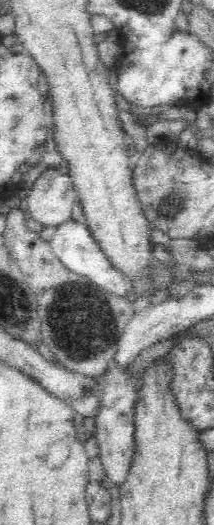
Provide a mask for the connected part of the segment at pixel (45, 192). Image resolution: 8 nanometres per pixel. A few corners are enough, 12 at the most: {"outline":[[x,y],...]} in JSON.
{"outline":[[44,171],[27,196],[30,219],[43,227],[72,218],[69,174]]}

